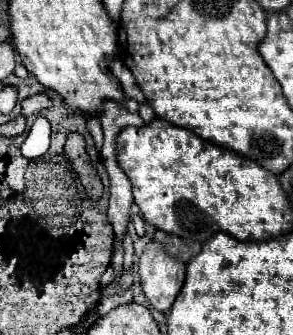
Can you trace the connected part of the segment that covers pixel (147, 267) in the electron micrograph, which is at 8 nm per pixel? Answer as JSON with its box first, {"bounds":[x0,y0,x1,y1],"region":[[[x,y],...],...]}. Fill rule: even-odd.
{"bounds":[138,241,186,313],"region":[[[150,241],[140,257],[138,267],[146,299],[162,313],[170,311],[180,287],[184,285],[186,265],[180,259],[168,255],[160,243]]]}

